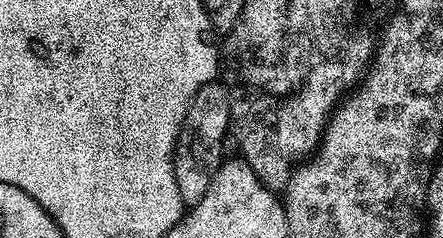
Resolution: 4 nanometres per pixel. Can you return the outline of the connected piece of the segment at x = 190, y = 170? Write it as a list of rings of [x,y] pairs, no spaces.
[[[220,82],[207,84],[201,90],[197,90],[195,100],[191,104],[189,114],[179,131],[179,140],[175,143],[175,177],[177,178],[177,190],[181,190],[181,198],[184,205],[193,206],[205,198],[205,194],[211,185],[211,179],[217,174],[220,164],[224,163],[223,139],[228,139],[231,122],[232,93],[227,93],[227,88]]]

